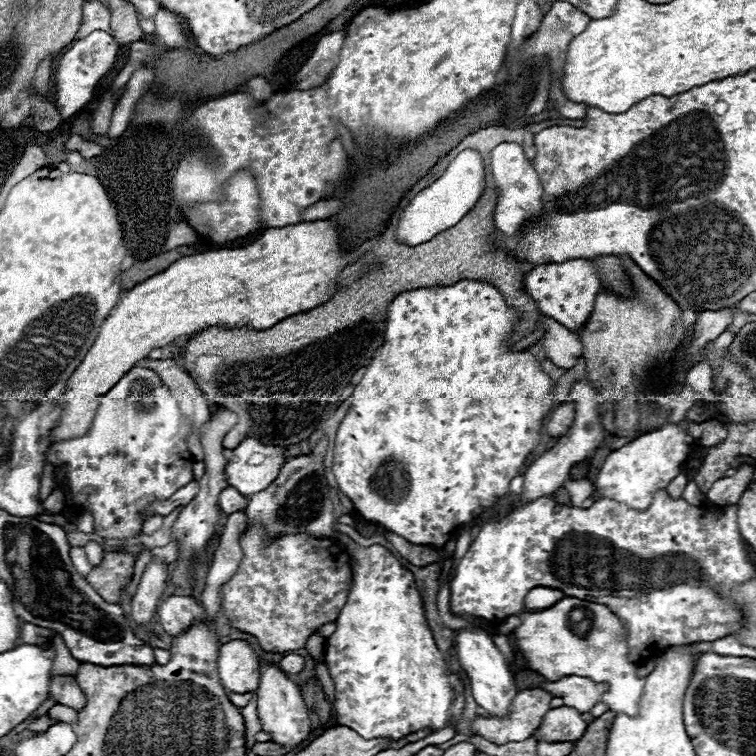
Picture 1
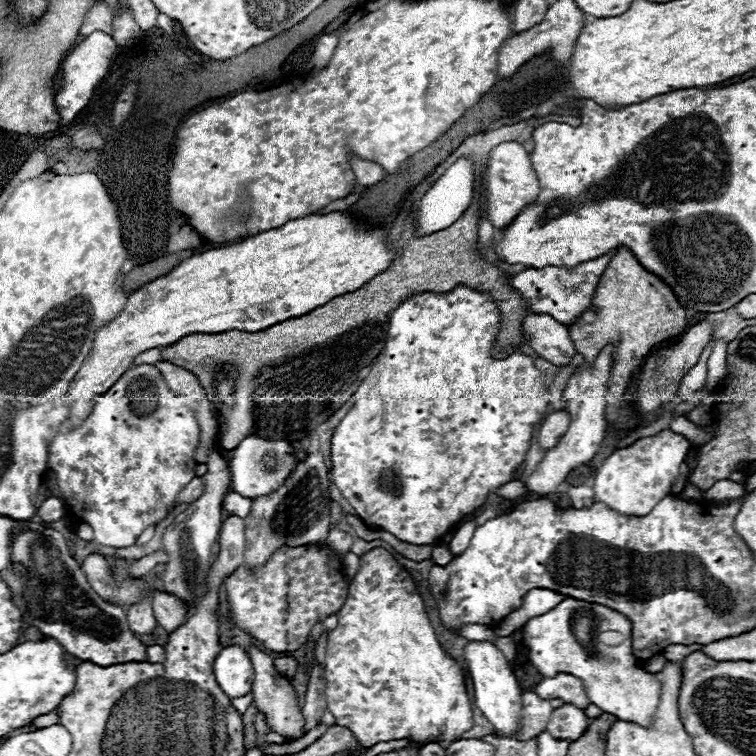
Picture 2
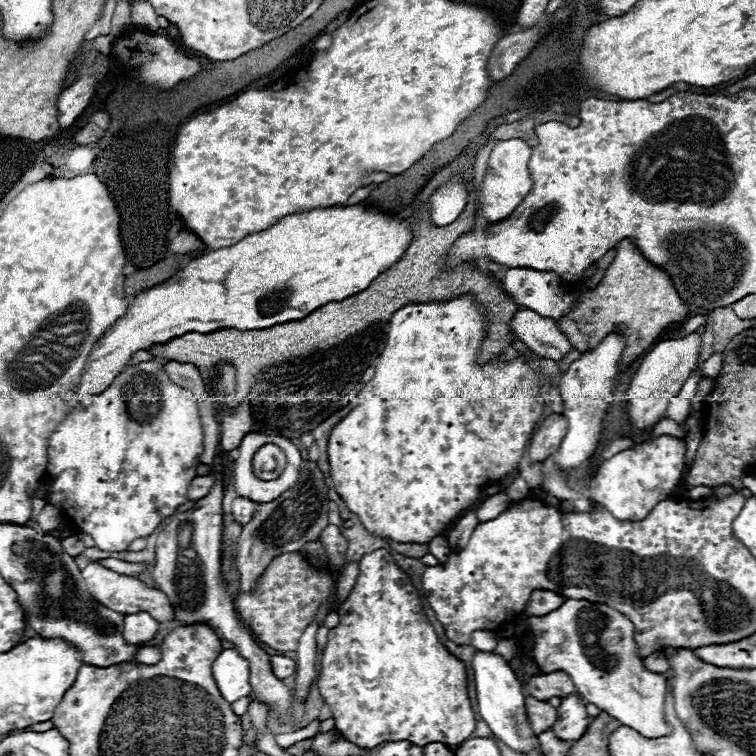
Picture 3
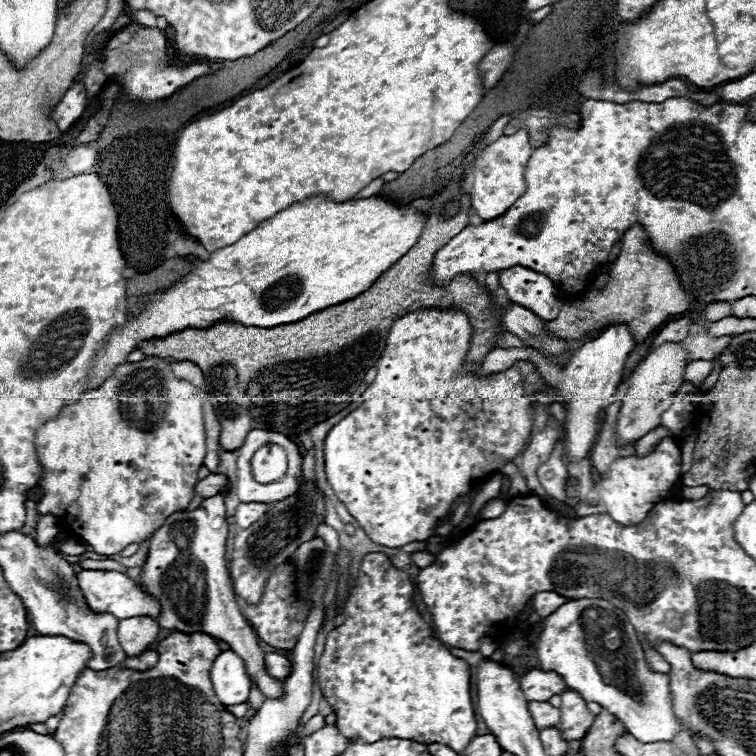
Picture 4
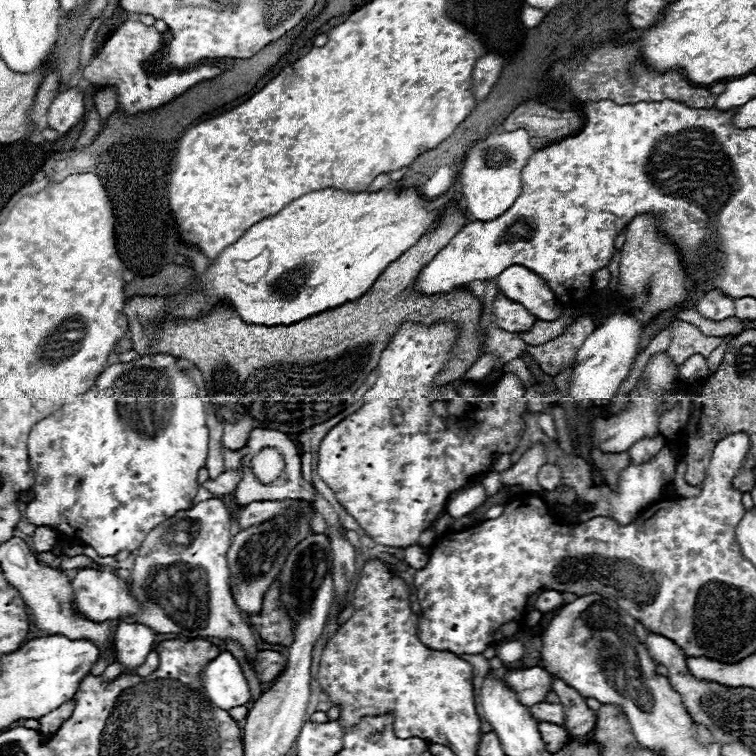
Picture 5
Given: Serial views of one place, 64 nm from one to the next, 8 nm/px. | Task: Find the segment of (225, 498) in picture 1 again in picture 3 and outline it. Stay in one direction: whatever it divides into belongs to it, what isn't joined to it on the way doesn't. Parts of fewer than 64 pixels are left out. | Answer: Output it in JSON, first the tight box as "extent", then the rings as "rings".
{"extent":[232,498,258,526],"rings":[[[236,498],[232,502],[232,516],[242,526],[246,526],[246,522],[250,522],[250,518],[254,518],[256,512],[258,512],[258,504],[256,502],[250,502],[246,498]]]}

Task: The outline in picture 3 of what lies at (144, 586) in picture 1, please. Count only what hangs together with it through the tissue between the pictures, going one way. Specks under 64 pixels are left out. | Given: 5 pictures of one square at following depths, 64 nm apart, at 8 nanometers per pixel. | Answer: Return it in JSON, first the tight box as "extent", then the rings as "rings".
{"extent":[124,612,160,646],"rings":[[[138,612],[138,614],[130,614],[124,618],[124,642],[132,644],[132,646],[142,646],[144,642],[152,640],[158,632],[160,622],[154,620],[148,612]]]}

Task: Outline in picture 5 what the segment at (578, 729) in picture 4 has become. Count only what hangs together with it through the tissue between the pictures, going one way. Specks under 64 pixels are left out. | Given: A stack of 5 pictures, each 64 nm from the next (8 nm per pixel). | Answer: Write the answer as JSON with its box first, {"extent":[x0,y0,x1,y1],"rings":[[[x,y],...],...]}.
{"extent":[552,676,596,736],"rings":[[[552,676],[552,690],[558,694],[558,698],[564,706],[566,732],[570,736],[590,734],[596,726],[596,712],[586,706],[586,700],[574,688],[566,686],[566,682],[562,682],[562,678],[558,678],[558,676]]]}

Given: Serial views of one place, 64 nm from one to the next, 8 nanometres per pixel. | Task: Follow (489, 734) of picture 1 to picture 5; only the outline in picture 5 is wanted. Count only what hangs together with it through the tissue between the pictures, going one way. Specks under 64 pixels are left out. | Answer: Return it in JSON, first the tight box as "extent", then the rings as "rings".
{"extent":[530,702,566,726],"rings":[[[538,702],[538,704],[530,706],[530,712],[534,714],[534,718],[538,722],[554,722],[558,726],[562,726],[566,722],[566,714],[564,714],[564,706],[562,704]]]}

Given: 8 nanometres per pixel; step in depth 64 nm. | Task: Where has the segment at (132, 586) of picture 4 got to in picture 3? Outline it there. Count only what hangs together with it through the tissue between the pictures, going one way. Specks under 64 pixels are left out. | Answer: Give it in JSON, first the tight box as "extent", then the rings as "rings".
{"extent":[82,562,172,622],"rings":[[[90,562],[84,570],[82,570],[82,578],[86,582],[86,590],[90,590],[90,596],[96,602],[102,602],[102,606],[110,606],[110,610],[118,610],[120,614],[136,614],[136,612],[148,612],[152,618],[156,618],[158,622],[172,622],[172,606],[168,602],[168,598],[154,590],[148,588],[146,584],[142,584],[140,580],[132,578],[132,576],[124,576],[118,572],[112,572],[96,562]]]}

